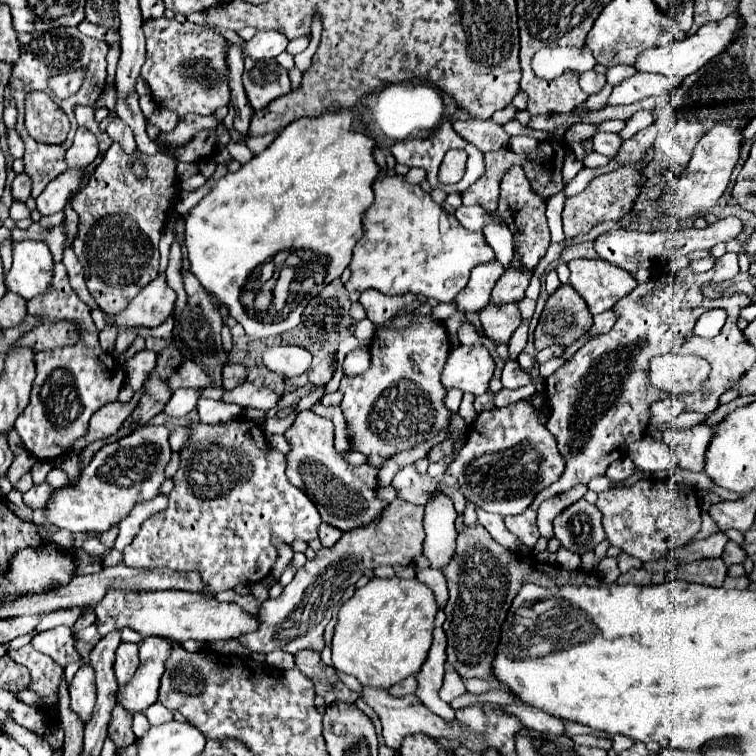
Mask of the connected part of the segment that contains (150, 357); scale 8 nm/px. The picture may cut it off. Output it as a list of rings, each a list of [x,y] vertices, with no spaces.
[[[144,349],[144,351],[136,353],[136,355],[126,363],[126,383],[130,385],[134,391],[137,391],[143,386],[149,373],[155,368],[156,358],[157,354],[154,351]]]

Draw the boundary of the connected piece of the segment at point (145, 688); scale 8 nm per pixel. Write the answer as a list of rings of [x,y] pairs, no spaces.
[[[146,637],[140,643],[140,667],[126,687],[118,689],[118,701],[132,715],[148,709],[158,699],[158,685],[164,663],[174,649],[174,641],[166,637]]]

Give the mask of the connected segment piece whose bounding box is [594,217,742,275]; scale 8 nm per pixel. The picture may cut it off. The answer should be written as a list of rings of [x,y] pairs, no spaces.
[[[726,217],[720,219],[712,225],[706,225],[704,229],[678,229],[678,231],[652,231],[652,233],[640,233],[640,231],[624,231],[624,229],[614,229],[614,231],[606,231],[604,235],[600,235],[594,241],[594,247],[598,251],[598,255],[606,261],[610,261],[612,265],[628,271],[628,273],[636,273],[638,269],[652,269],[652,265],[656,267],[658,261],[662,259],[676,259],[682,255],[688,255],[690,251],[698,251],[698,249],[710,249],[720,241],[730,241],[736,235],[740,235],[742,231],[742,221],[736,217]]]

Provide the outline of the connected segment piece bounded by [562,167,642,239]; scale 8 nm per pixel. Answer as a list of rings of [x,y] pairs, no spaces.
[[[630,167],[616,169],[612,173],[598,175],[582,193],[568,197],[562,211],[562,223],[564,223],[564,235],[566,239],[586,235],[592,227],[596,227],[602,221],[618,221],[624,213],[628,213],[638,197],[638,185],[642,181],[642,173]]]

